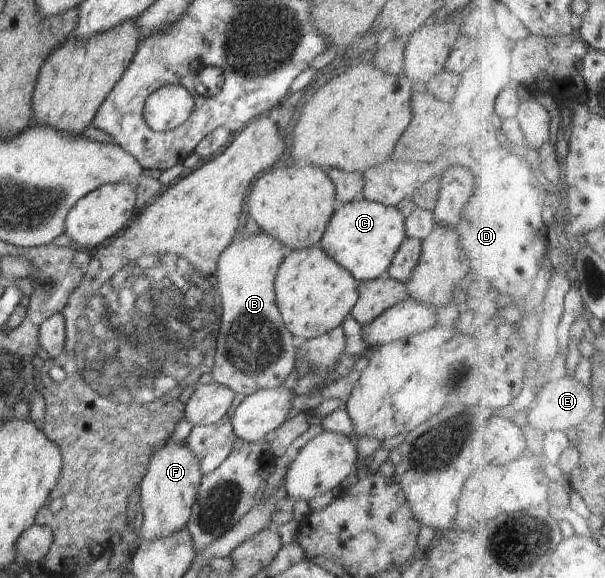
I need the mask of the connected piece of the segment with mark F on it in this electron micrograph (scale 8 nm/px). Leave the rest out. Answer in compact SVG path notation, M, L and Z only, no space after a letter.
M171 438L165 440L165 444L159 446L147 462L147 472L140 484L140 517L136 528L143 541L151 542L155 538L165 538L169 534L181 532L191 518L203 474L187 442L175 442Z

